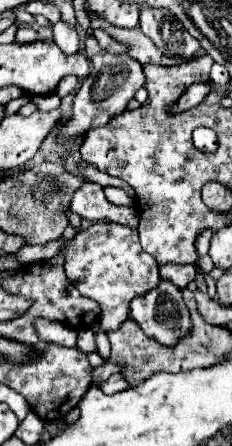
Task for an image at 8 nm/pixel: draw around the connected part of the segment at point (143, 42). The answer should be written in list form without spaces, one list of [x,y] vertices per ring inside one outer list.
[[[92,20],[96,26],[94,28],[106,28],[116,40],[122,40],[124,44],[130,46],[128,54],[138,60],[140,64],[160,64],[160,66],[176,66],[176,64],[184,64],[186,60],[180,60],[180,58],[172,58],[172,56],[166,56],[162,50],[158,50],[154,46],[154,42],[146,36],[142,36],[142,32],[138,32],[138,28],[134,30],[124,30],[124,28],[114,28],[110,24],[106,24],[106,20]]]

